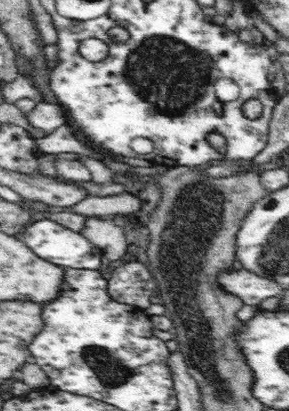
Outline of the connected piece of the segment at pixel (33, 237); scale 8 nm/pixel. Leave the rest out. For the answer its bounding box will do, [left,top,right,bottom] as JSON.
[20,216,104,270]

